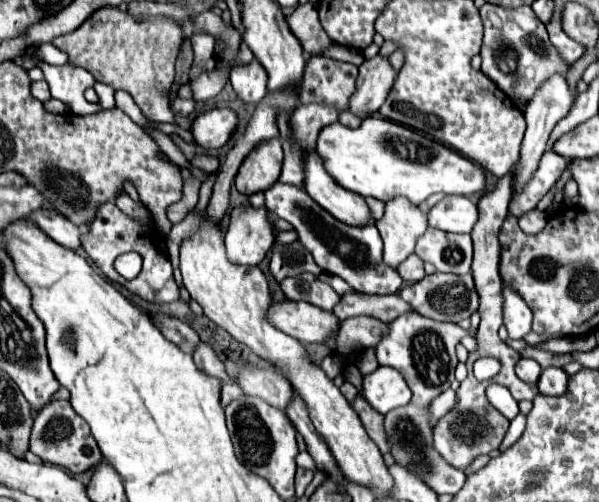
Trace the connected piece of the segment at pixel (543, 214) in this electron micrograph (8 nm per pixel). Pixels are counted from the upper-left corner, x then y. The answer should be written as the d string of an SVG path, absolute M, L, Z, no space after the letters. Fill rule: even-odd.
M533 209L523 217L519 217L519 227L529 235L539 233L545 227L545 223L547 223L547 211L539 211L539 209Z

